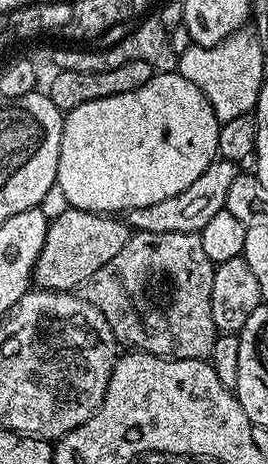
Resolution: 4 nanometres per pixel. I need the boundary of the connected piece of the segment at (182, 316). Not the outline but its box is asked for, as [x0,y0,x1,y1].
[80,233,220,359]

